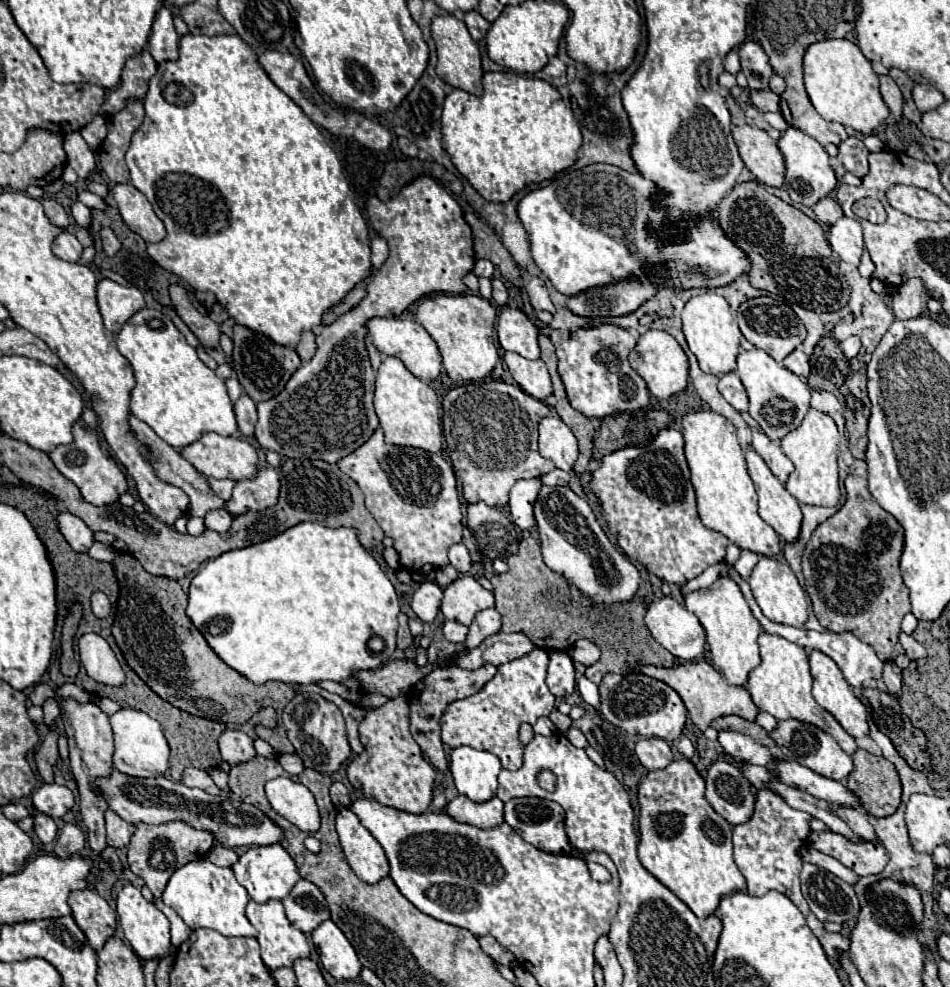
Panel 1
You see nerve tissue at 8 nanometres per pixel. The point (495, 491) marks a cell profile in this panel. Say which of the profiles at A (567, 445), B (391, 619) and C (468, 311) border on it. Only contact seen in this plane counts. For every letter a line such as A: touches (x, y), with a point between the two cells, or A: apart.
A: touches (538, 442)
B: apart
C: touches (471, 381)

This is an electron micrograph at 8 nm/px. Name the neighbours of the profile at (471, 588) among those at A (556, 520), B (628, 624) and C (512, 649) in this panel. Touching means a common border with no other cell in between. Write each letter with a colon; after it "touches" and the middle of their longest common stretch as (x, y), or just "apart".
A: apart
B: touches (494, 599)
C: apart

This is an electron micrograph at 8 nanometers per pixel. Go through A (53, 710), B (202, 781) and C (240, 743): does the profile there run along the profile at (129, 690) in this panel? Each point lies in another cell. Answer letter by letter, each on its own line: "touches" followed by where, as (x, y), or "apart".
A: apart
B: touches (194, 767)
C: touches (218, 748)

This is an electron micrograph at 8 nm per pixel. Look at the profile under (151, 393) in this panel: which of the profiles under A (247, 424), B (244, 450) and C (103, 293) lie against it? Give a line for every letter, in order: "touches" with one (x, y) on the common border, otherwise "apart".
A: touches (235, 419)
B: touches (204, 434)
C: touches (128, 318)

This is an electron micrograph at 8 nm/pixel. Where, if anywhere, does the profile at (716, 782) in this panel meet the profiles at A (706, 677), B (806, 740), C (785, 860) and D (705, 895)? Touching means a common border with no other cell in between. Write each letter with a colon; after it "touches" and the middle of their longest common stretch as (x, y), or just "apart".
A: apart
B: apart
C: touches (749, 817)
D: touches (711, 805)

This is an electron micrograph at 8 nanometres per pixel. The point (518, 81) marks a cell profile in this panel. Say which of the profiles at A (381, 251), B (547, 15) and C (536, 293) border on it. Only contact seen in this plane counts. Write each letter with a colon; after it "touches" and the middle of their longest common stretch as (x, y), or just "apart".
A: apart
B: touches (519, 72)
C: apart

